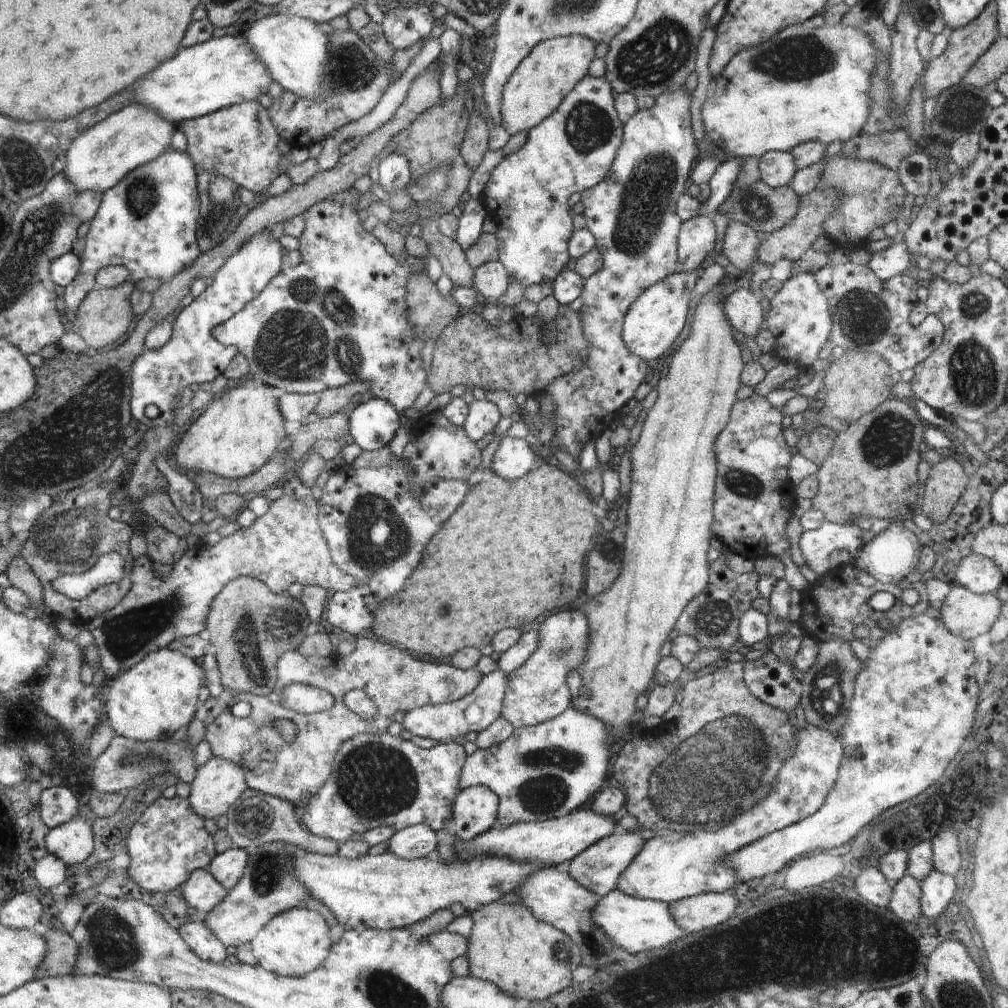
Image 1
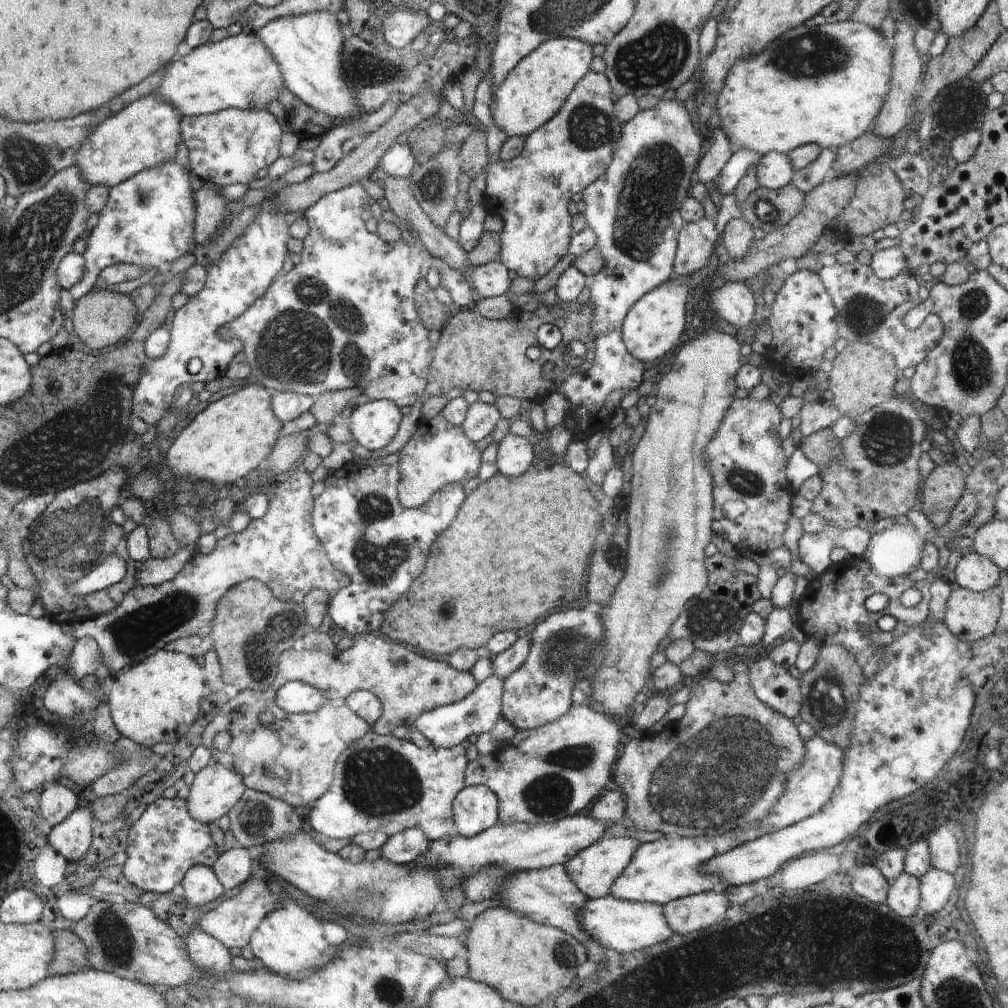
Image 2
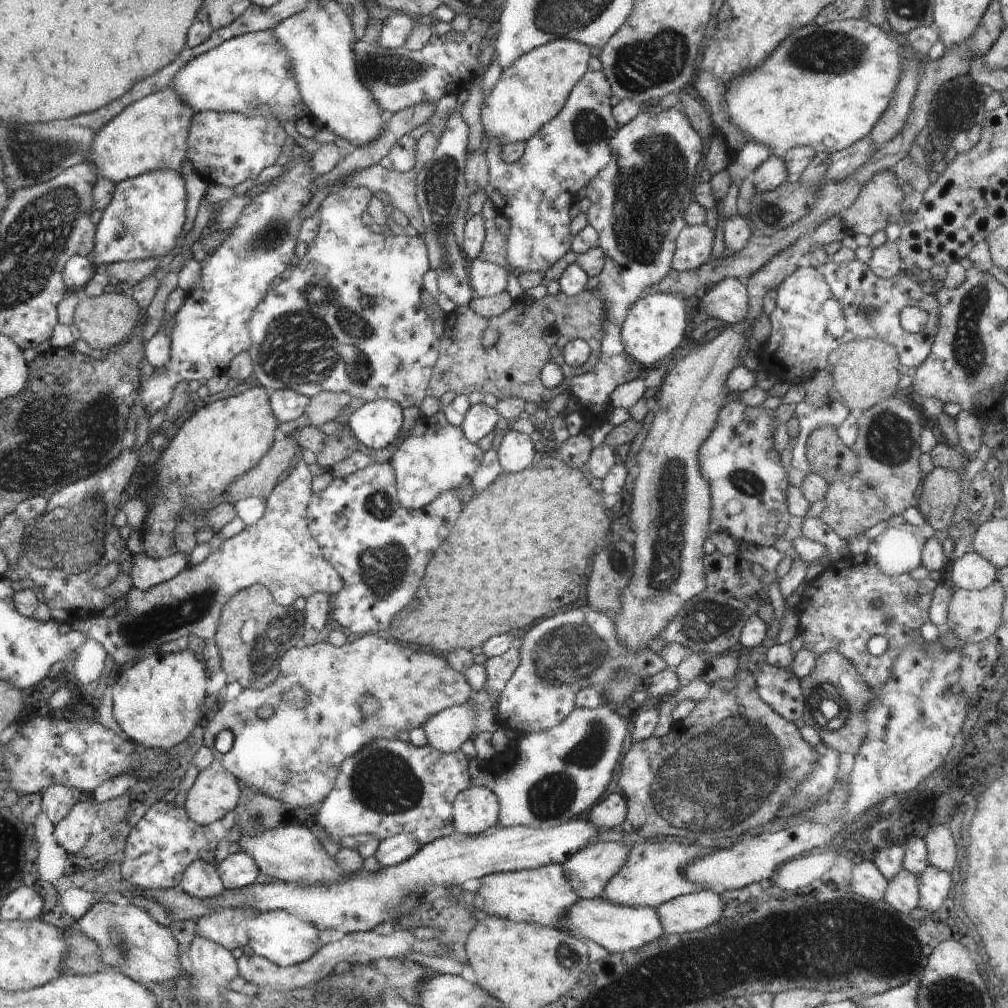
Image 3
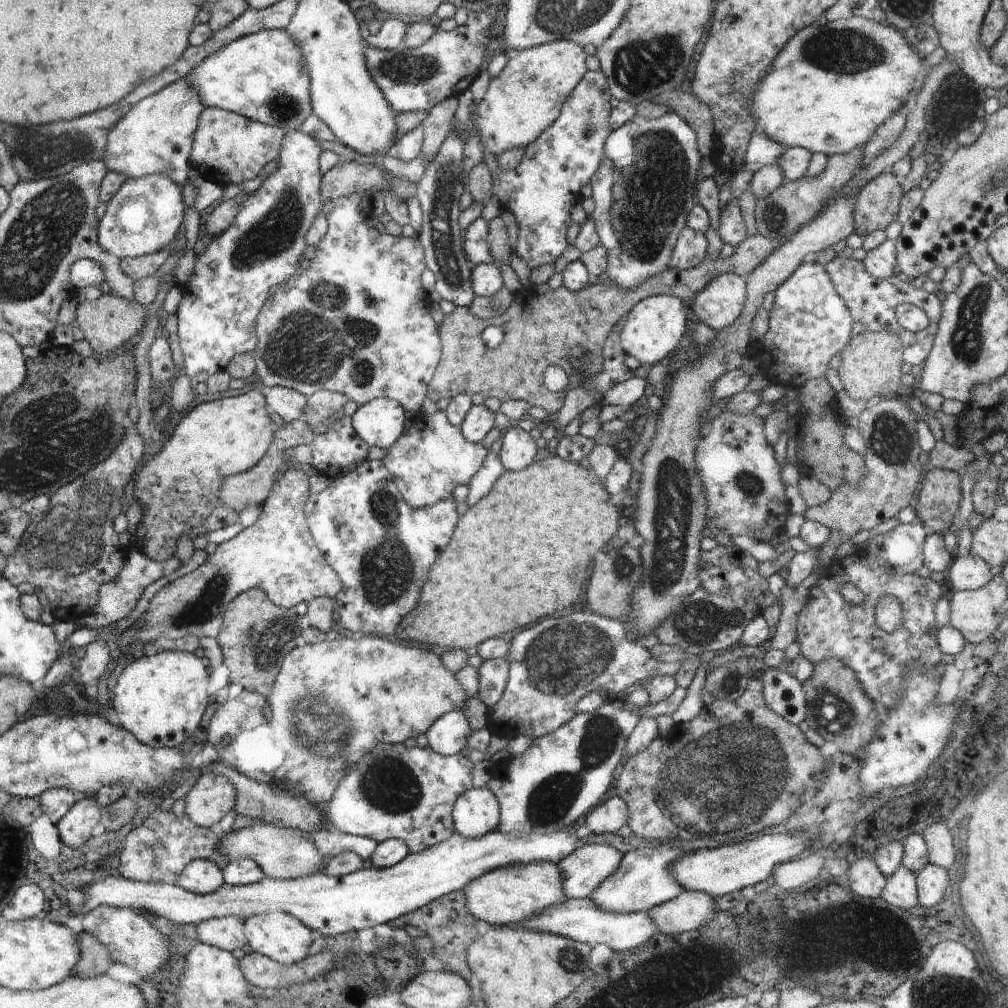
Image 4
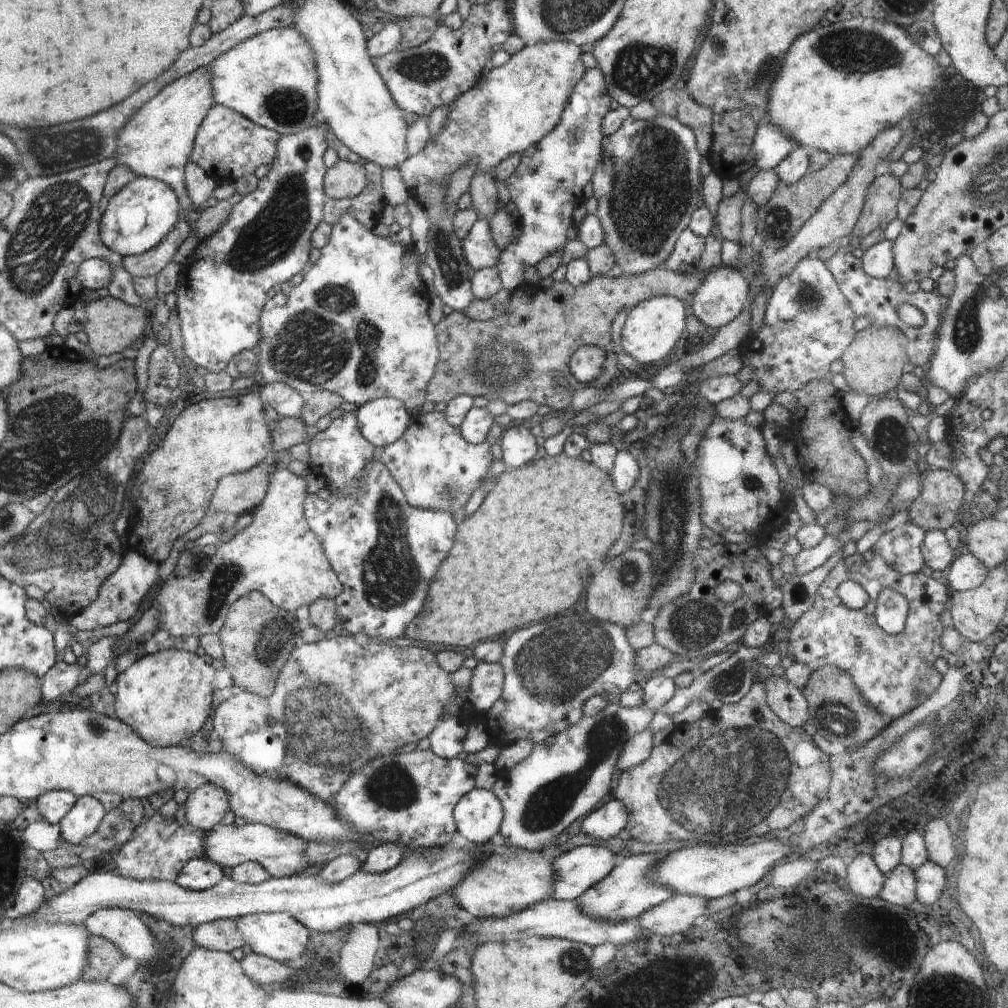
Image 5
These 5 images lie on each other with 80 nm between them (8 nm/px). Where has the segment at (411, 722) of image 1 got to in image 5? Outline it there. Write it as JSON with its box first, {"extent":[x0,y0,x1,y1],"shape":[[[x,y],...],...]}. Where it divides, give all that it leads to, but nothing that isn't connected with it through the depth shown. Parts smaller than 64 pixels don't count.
{"extent":[428,717,468,759],"shape":[[[450,717],[439,721],[436,728],[432,730],[428,740],[430,740],[430,749],[443,759],[455,759],[463,756],[463,740],[467,733],[468,725]]]}

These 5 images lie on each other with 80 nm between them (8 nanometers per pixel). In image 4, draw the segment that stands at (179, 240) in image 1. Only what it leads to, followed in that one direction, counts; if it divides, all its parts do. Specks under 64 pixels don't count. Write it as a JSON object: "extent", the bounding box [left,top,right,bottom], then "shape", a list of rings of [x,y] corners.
{"extent":[99,175,185,260],"shape":[[[164,175],[128,178],[107,202],[106,213],[99,221],[99,245],[120,260],[156,252],[181,230],[185,210],[182,189],[172,178]]]}

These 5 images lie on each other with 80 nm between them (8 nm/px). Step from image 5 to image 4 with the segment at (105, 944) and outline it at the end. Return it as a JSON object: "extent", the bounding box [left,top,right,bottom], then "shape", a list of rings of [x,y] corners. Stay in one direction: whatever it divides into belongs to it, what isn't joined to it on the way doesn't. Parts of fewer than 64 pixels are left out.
{"extent":[73,931,115,979],"shape":[[[83,931],[76,936],[79,938],[81,960],[77,963],[73,974],[81,979],[106,975],[108,968],[115,962],[110,949],[92,933]]]}

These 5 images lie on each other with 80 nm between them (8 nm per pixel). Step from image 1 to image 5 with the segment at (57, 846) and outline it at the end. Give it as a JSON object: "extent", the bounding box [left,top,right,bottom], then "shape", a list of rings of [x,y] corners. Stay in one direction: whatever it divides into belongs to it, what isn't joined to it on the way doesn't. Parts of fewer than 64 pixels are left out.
{"extent":[59,795,107,845],"shape":[[[86,795],[80,797],[71,812],[59,822],[61,838],[78,845],[86,836],[100,831],[101,822],[107,812],[98,796]]]}

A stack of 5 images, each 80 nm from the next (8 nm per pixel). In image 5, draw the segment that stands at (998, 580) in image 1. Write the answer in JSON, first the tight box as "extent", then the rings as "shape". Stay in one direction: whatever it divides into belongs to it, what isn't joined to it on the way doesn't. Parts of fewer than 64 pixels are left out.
{"extent":[944,551,988,592],"shape":[[[960,551],[949,566],[944,581],[951,592],[972,590],[985,581],[988,571],[972,553]]]}

